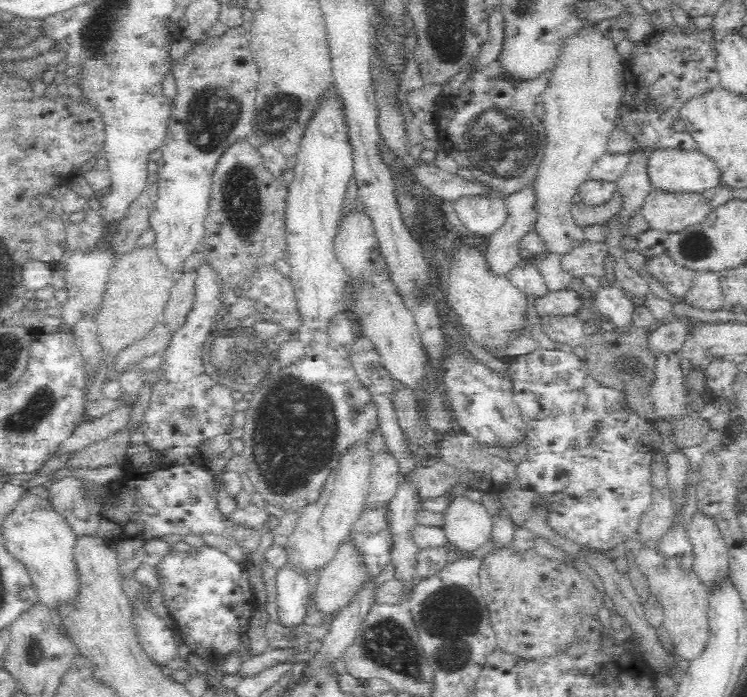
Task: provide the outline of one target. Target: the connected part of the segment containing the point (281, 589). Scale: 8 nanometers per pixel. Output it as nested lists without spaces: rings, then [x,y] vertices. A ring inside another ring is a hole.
[[[289,566],[276,575],[276,618],[282,628],[298,628],[304,624],[306,614],[311,611],[312,587],[308,579],[298,576]]]

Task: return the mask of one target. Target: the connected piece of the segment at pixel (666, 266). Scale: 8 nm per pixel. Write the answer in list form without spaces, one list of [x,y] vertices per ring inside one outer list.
[[[666,255],[647,259],[646,268],[674,296],[684,297],[688,294],[693,273],[691,268],[679,265],[675,260]]]

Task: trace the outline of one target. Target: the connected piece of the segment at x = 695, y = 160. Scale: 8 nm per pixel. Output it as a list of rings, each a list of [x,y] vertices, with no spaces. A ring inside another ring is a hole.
[[[679,148],[656,149],[647,154],[647,171],[652,187],[674,192],[697,192],[714,188],[721,182],[722,169],[712,157],[700,151]]]

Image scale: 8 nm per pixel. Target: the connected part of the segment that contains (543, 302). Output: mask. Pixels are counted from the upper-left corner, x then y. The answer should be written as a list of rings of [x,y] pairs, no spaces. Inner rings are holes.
[[[565,288],[546,292],[539,296],[534,304],[533,312],[540,316],[550,316],[550,314],[576,316],[584,308],[584,298],[579,291]]]

